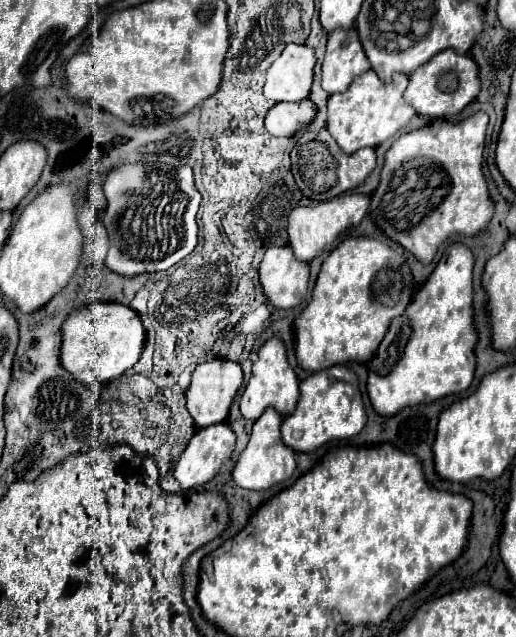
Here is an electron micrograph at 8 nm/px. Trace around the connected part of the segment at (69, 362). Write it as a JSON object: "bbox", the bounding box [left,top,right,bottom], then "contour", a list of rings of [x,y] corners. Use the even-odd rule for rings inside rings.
{"bbox":[61,302,145,382],"contour":[[[97,302],[69,314],[63,324],[61,364],[77,382],[109,382],[129,370],[141,356],[145,344],[145,328],[139,314],[117,302]]]}

